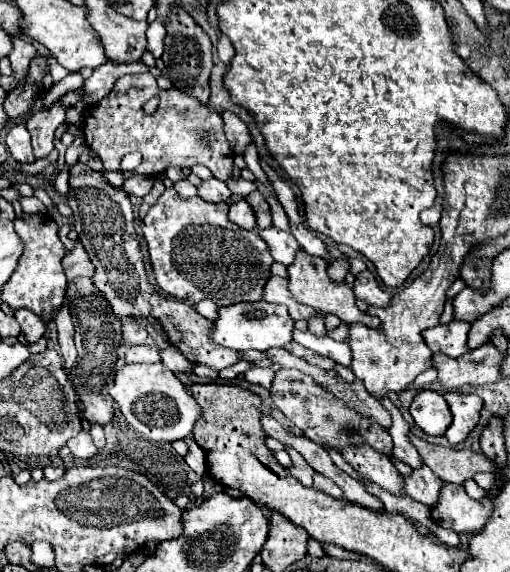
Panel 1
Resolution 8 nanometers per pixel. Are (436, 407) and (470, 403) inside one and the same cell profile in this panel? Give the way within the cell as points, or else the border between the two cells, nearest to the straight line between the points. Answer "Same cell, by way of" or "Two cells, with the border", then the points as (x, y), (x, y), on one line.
Two cells, with the border (442, 392), (453, 416), (452, 423), (448, 426), (444, 435)

